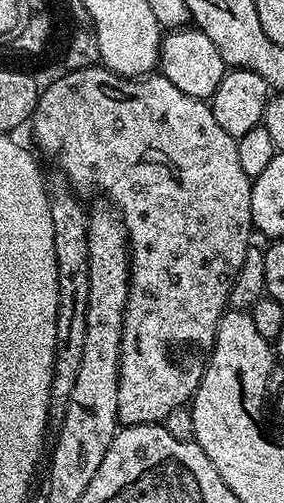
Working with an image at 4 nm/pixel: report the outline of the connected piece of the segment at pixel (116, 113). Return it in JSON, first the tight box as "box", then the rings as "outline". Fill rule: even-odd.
{"box":[30,67,254,427],"outline":[[[93,67],[91,69],[73,69],[71,71],[61,72],[61,77],[57,81],[52,81],[48,86],[44,85],[39,90],[37,99],[37,107],[32,113],[30,120],[30,128],[32,127],[32,137],[36,140],[35,148],[45,153],[52,161],[57,161],[59,172],[63,173],[68,179],[68,184],[76,190],[77,194],[92,193],[97,189],[100,193],[108,193],[111,204],[117,213],[120,214],[120,220],[124,223],[124,230],[128,233],[128,247],[130,250],[130,272],[128,275],[128,302],[126,303],[126,311],[124,312],[124,330],[122,331],[122,343],[120,344],[120,378],[118,379],[118,415],[120,416],[119,424],[127,427],[130,425],[151,425],[153,423],[163,423],[170,411],[185,408],[191,402],[192,396],[196,393],[196,388],[200,386],[200,380],[204,374],[204,368],[208,366],[208,357],[212,353],[214,347],[214,339],[218,331],[218,323],[228,309],[228,292],[232,286],[232,280],[238,275],[238,271],[242,267],[242,259],[246,259],[246,251],[250,247],[248,241],[254,234],[254,226],[252,224],[252,212],[250,211],[250,195],[252,194],[252,178],[246,175],[246,171],[242,171],[238,160],[238,147],[236,146],[237,138],[226,135],[226,131],[222,131],[222,127],[218,127],[217,121],[214,120],[212,114],[212,106],[207,100],[199,97],[191,97],[186,95],[186,91],[178,91],[178,87],[174,87],[174,83],[170,83],[170,79],[166,79],[163,75],[145,75],[143,77],[119,77],[117,73],[103,67]]]}

